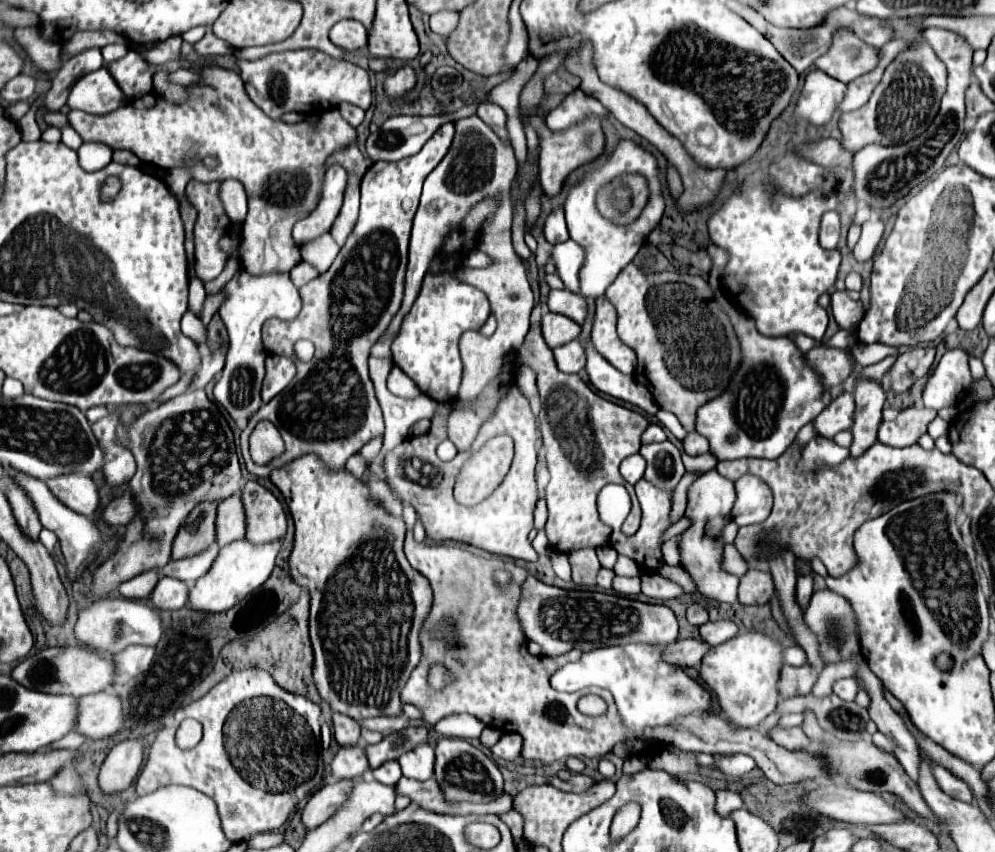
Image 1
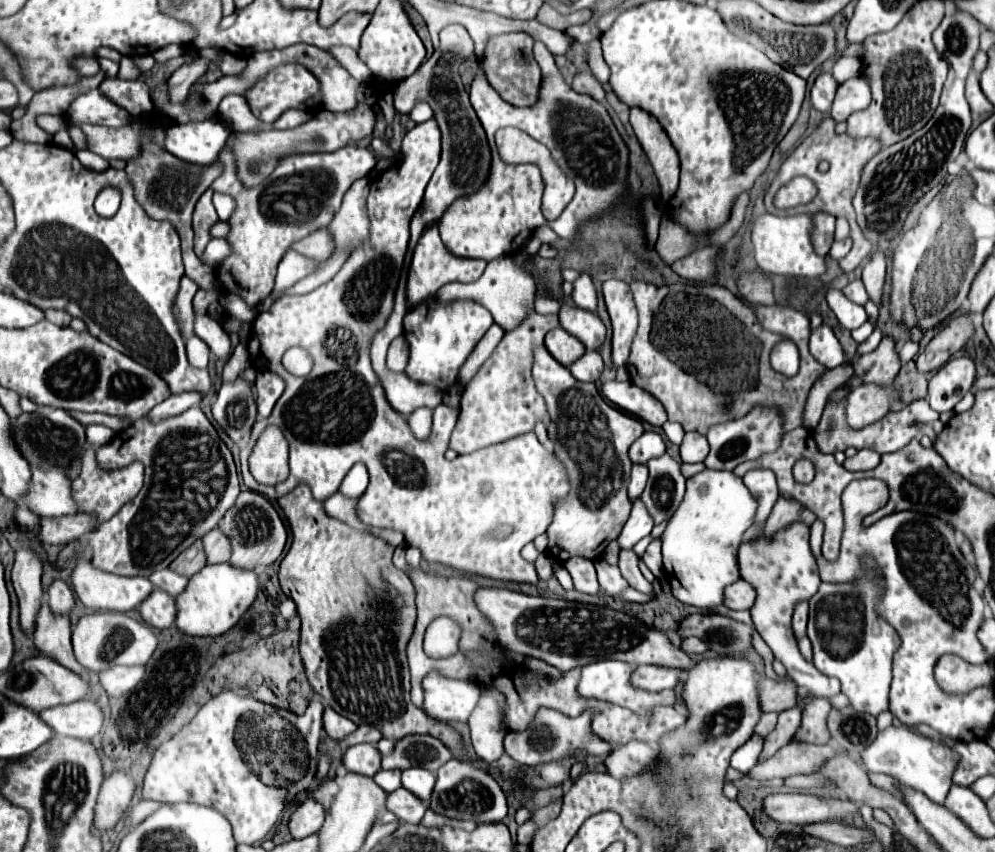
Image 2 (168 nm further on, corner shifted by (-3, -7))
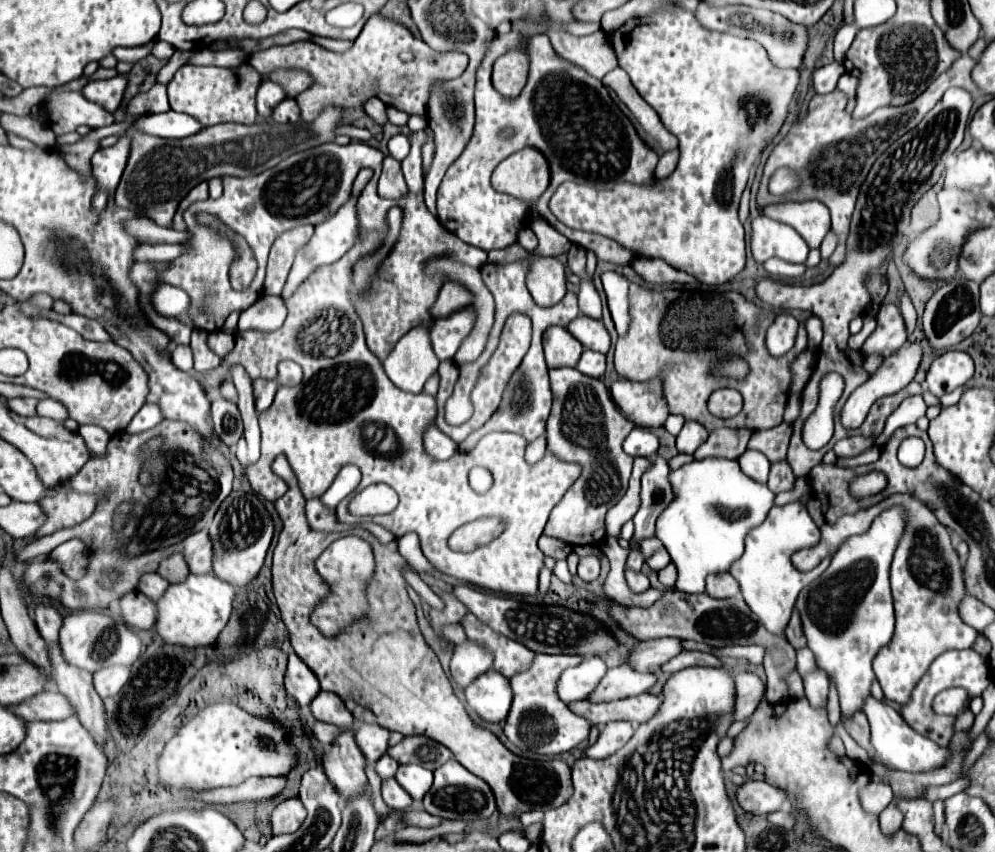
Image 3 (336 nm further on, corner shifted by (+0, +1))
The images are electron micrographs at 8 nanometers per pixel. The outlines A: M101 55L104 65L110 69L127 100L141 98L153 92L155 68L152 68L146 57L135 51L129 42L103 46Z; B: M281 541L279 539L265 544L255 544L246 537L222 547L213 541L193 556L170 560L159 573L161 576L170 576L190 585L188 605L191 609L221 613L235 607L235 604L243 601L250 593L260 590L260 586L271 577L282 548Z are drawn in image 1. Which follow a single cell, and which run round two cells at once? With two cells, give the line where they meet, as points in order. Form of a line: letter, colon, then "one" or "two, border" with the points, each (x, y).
A: two, border (131, 47), (122, 57), (106, 65)
B: two, border (221, 547), (209, 570), (190, 585)

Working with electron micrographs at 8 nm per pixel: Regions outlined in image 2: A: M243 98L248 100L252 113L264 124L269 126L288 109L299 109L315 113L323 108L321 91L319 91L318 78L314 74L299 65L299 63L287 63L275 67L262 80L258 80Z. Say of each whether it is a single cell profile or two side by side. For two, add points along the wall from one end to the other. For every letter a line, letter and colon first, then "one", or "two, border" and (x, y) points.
A: one

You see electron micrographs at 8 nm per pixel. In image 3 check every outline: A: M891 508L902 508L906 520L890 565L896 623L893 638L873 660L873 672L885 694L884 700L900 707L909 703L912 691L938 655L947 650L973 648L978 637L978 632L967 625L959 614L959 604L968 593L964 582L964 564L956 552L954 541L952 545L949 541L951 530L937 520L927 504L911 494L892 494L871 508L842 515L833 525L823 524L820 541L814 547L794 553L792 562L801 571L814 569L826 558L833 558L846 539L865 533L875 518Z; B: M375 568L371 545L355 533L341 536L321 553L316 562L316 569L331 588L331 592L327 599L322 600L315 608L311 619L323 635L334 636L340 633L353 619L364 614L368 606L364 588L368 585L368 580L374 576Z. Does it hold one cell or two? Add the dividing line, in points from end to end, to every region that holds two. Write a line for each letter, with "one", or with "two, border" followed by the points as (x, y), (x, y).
A: one
B: one

